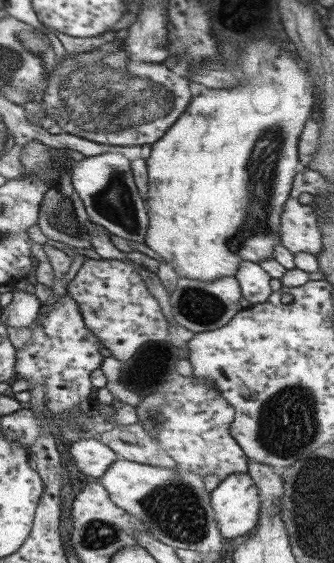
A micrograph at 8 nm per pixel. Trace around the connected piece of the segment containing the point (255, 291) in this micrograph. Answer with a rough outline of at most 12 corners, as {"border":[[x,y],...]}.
{"border":[[242,260],[235,278],[251,305],[273,292],[270,274],[259,263]]}

